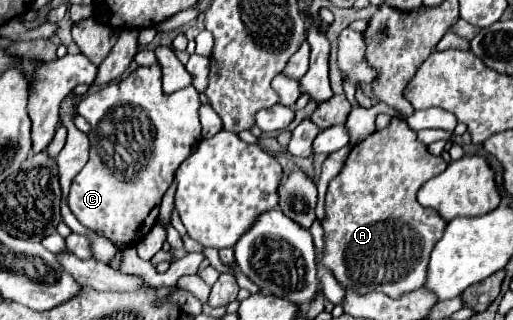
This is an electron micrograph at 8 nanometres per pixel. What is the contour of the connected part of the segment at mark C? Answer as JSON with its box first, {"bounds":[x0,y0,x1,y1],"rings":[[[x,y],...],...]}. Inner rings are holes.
{"bounds":[69,63,201,243],"rings":[[[159,63],[151,67],[137,67],[127,79],[119,83],[109,83],[107,87],[85,95],[77,105],[77,111],[93,125],[93,131],[89,135],[91,151],[89,151],[87,165],[75,175],[69,191],[69,207],[73,215],[79,219],[79,223],[89,229],[97,229],[105,233],[109,239],[117,243],[137,243],[143,235],[147,235],[159,217],[161,197],[167,191],[167,187],[173,183],[173,171],[181,165],[183,159],[189,157],[193,145],[199,143],[199,135],[201,135],[199,107],[201,107],[201,97],[193,85],[183,87],[171,95],[165,95],[161,91]],[[131,113],[139,113],[139,115],[143,113],[145,121],[149,121],[147,153],[145,149],[135,145],[133,129],[137,129],[135,127],[137,121],[131,121]]]}

